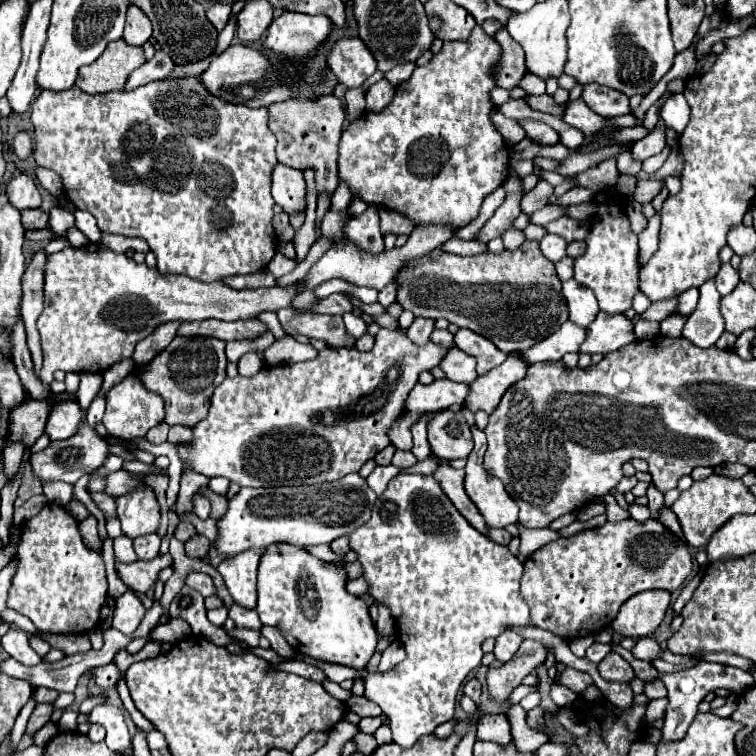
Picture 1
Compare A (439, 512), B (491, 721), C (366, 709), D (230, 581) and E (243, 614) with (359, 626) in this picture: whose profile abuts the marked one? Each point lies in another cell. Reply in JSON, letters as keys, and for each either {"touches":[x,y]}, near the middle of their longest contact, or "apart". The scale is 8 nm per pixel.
{"A":{"touches":[329,661]},"B":"apart","C":"apart","D":{"touches":[256,580]},"E":{"touches":[258,616]}}

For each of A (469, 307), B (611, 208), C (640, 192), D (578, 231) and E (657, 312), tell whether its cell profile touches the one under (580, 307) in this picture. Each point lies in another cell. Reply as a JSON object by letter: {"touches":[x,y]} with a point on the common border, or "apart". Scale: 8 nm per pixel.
{"A":{"touches":[565,300]},"B":{"touches":[590,289]},"C":"apart","D":"apart","E":"apart"}

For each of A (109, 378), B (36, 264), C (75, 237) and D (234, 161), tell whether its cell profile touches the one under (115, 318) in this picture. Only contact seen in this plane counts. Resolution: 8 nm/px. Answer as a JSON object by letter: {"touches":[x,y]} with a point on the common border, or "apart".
{"A":{"touches":[116,362]},"B":{"touches":[39,315]},"C":{"touches":[80,246]},"D":{"touches":[185,275]}}

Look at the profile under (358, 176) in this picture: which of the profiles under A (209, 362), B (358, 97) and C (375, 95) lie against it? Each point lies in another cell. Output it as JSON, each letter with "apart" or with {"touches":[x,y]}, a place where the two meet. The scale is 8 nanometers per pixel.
{"A":"apart","B":{"touches":[359,117]},"C":{"touches":[386,106]}}

